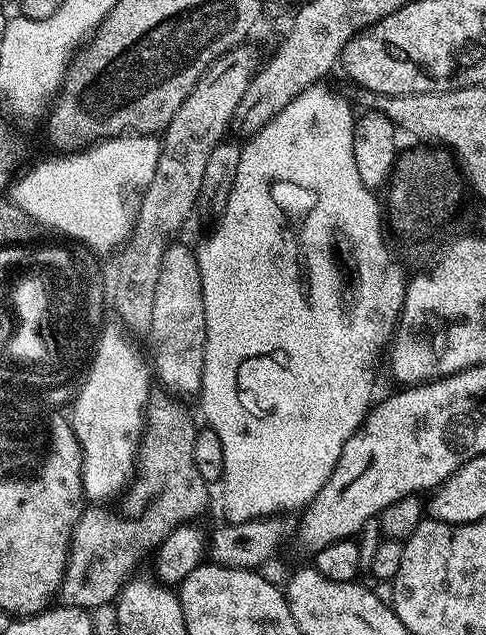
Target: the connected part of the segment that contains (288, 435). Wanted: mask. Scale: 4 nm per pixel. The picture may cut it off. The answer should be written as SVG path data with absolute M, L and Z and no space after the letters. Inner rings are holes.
M315 85L309 87L304 93L300 93L292 100L287 107L280 109L280 113L276 117L272 117L272 121L268 121L268 125L260 128L251 139L245 140L241 144L242 156L240 157L240 169L236 169L236 181L232 185L232 193L226 202L224 213L217 220L214 232L207 237L202 243L202 248L197 248L198 268L200 269L200 277L202 278L202 292L204 293L204 317L206 318L206 347L204 348L204 373L202 374L202 389L200 392L200 400L202 399L202 415L205 426L212 428L216 433L216 437L220 437L220 445L224 445L224 473L220 480L220 488L222 487L222 507L226 510L225 518L231 523L244 523L249 519L264 519L267 517L277 516L278 511L294 511L305 508L310 503L316 493L320 493L320 489L324 489L324 481L328 481L328 477L332 477L332 469L336 469L336 461L340 461L340 453L344 449L344 445L348 441L348 437L352 437L358 432L358 427L367 417L372 406L372 398L370 394L374 391L374 375L370 370L374 367L374 362L378 359L378 354L391 342L392 336L386 331L386 303L382 303L382 251L388 246L387 240L382 239L382 227L384 231L384 207L383 204L374 197L375 192L371 188L364 185L364 181L360 181L360 169L356 169L356 157L352 153L352 141L354 140L354 124L356 122L356 111L353 111L344 100L336 95L330 95L322 91L322 87ZM334 231L343 231L350 238L350 247L354 250L354 259L358 262L358 272L354 275L354 284L352 285L353 295L362 295L362 291L366 291L366 295L370 295L370 299L366 299L366 303L382 303L382 311L349 311L344 305L344 295L342 299L342 283L338 280L338 267L334 264Z

